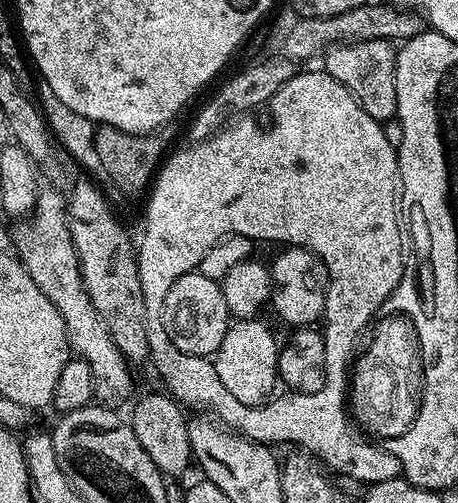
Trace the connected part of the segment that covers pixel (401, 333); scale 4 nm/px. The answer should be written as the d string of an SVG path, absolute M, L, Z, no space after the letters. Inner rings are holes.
M383 316L376 321L374 328L374 336L367 350L351 370L349 408L354 421L366 433L388 440L407 432L417 417L424 383L424 362L418 332L410 317Z

